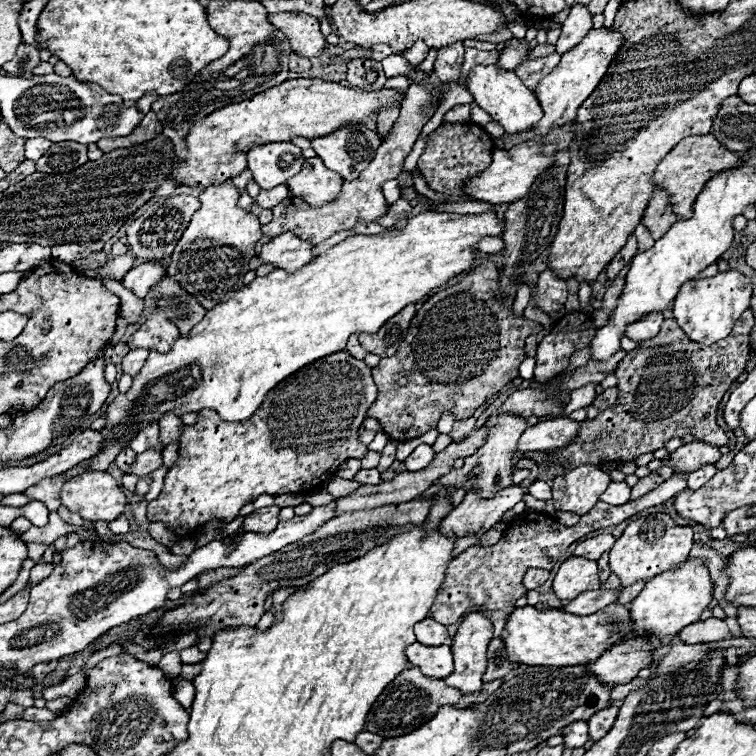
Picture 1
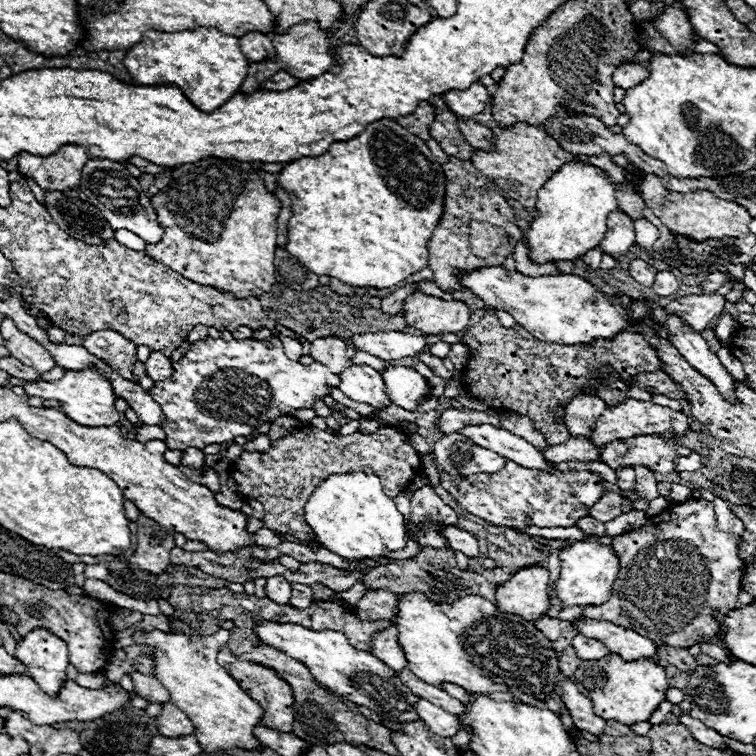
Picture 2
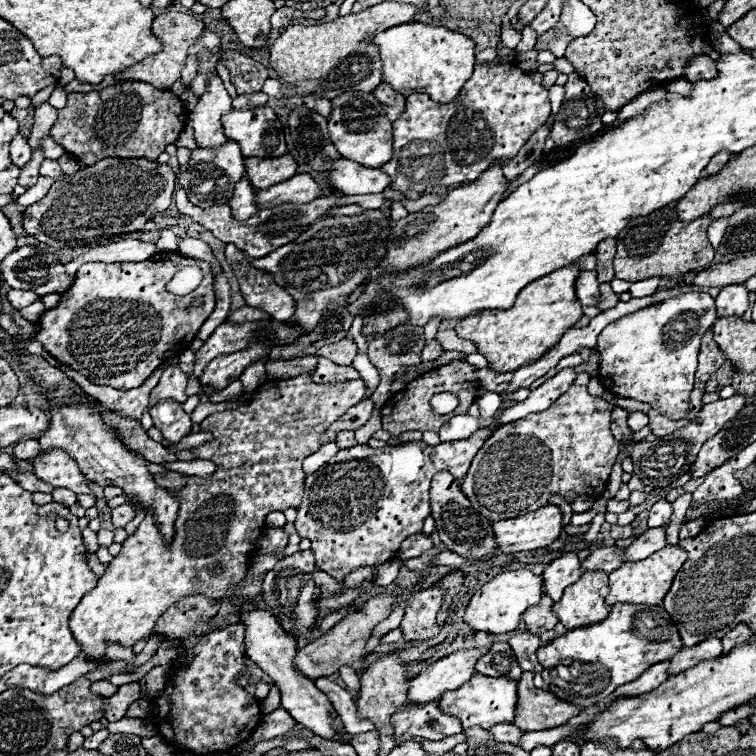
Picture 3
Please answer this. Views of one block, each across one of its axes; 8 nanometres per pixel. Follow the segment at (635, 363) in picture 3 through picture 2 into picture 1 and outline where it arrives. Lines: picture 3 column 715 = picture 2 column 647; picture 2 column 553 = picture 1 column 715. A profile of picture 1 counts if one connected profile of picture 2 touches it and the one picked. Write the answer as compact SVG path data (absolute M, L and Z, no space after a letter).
M736 270L718 272L716 276L706 280L684 282L672 304L672 310L678 326L686 332L688 338L710 346L732 332L734 322L740 318L744 310L750 308L750 296L752 296L752 284L748 276Z

